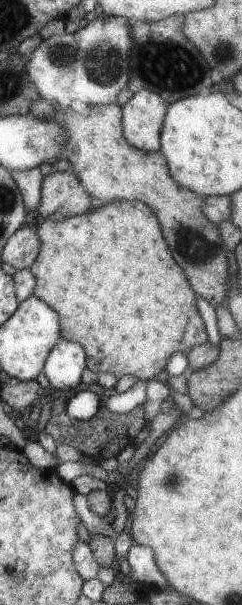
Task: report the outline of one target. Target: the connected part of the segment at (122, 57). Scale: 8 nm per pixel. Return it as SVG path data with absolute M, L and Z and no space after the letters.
M108 16L107 19L97 17L94 21L80 23L75 33L53 35L37 45L33 57L25 60L25 73L37 88L42 99L54 102L60 108L70 108L72 101L77 100L87 106L105 106L117 103L117 96L129 83L129 51L131 51L131 27L129 21L121 17Z

